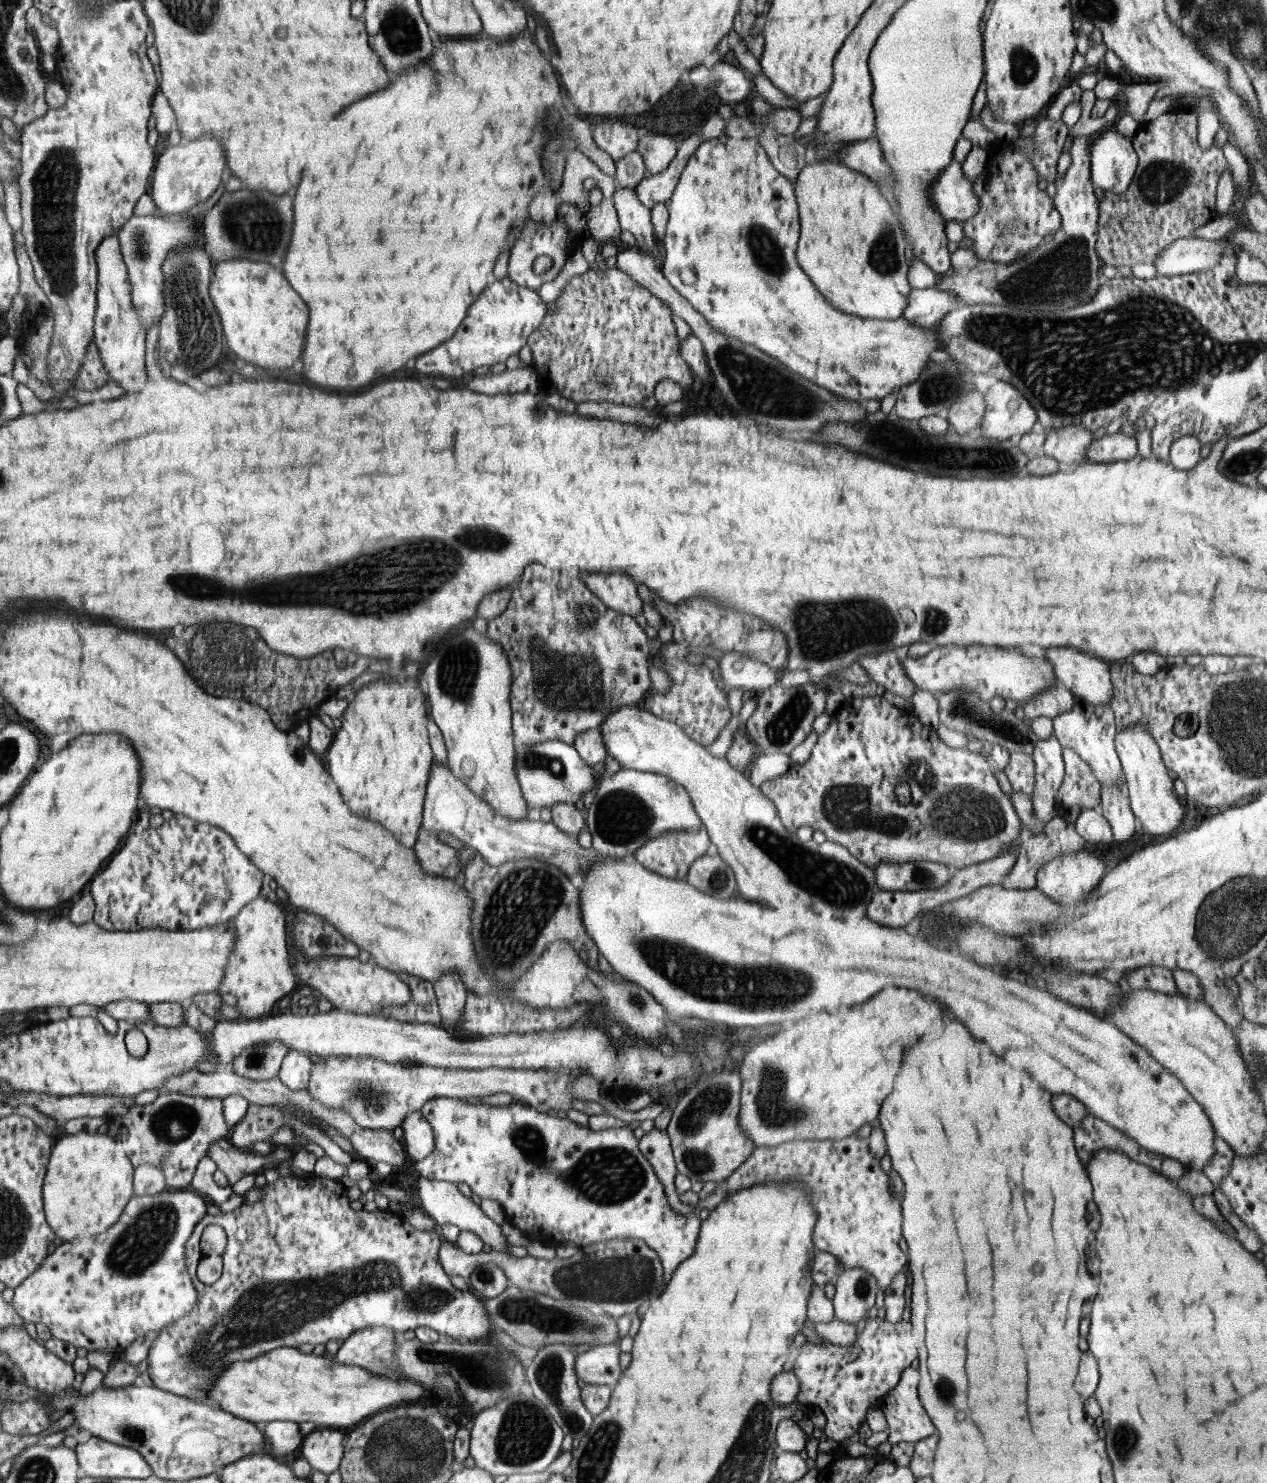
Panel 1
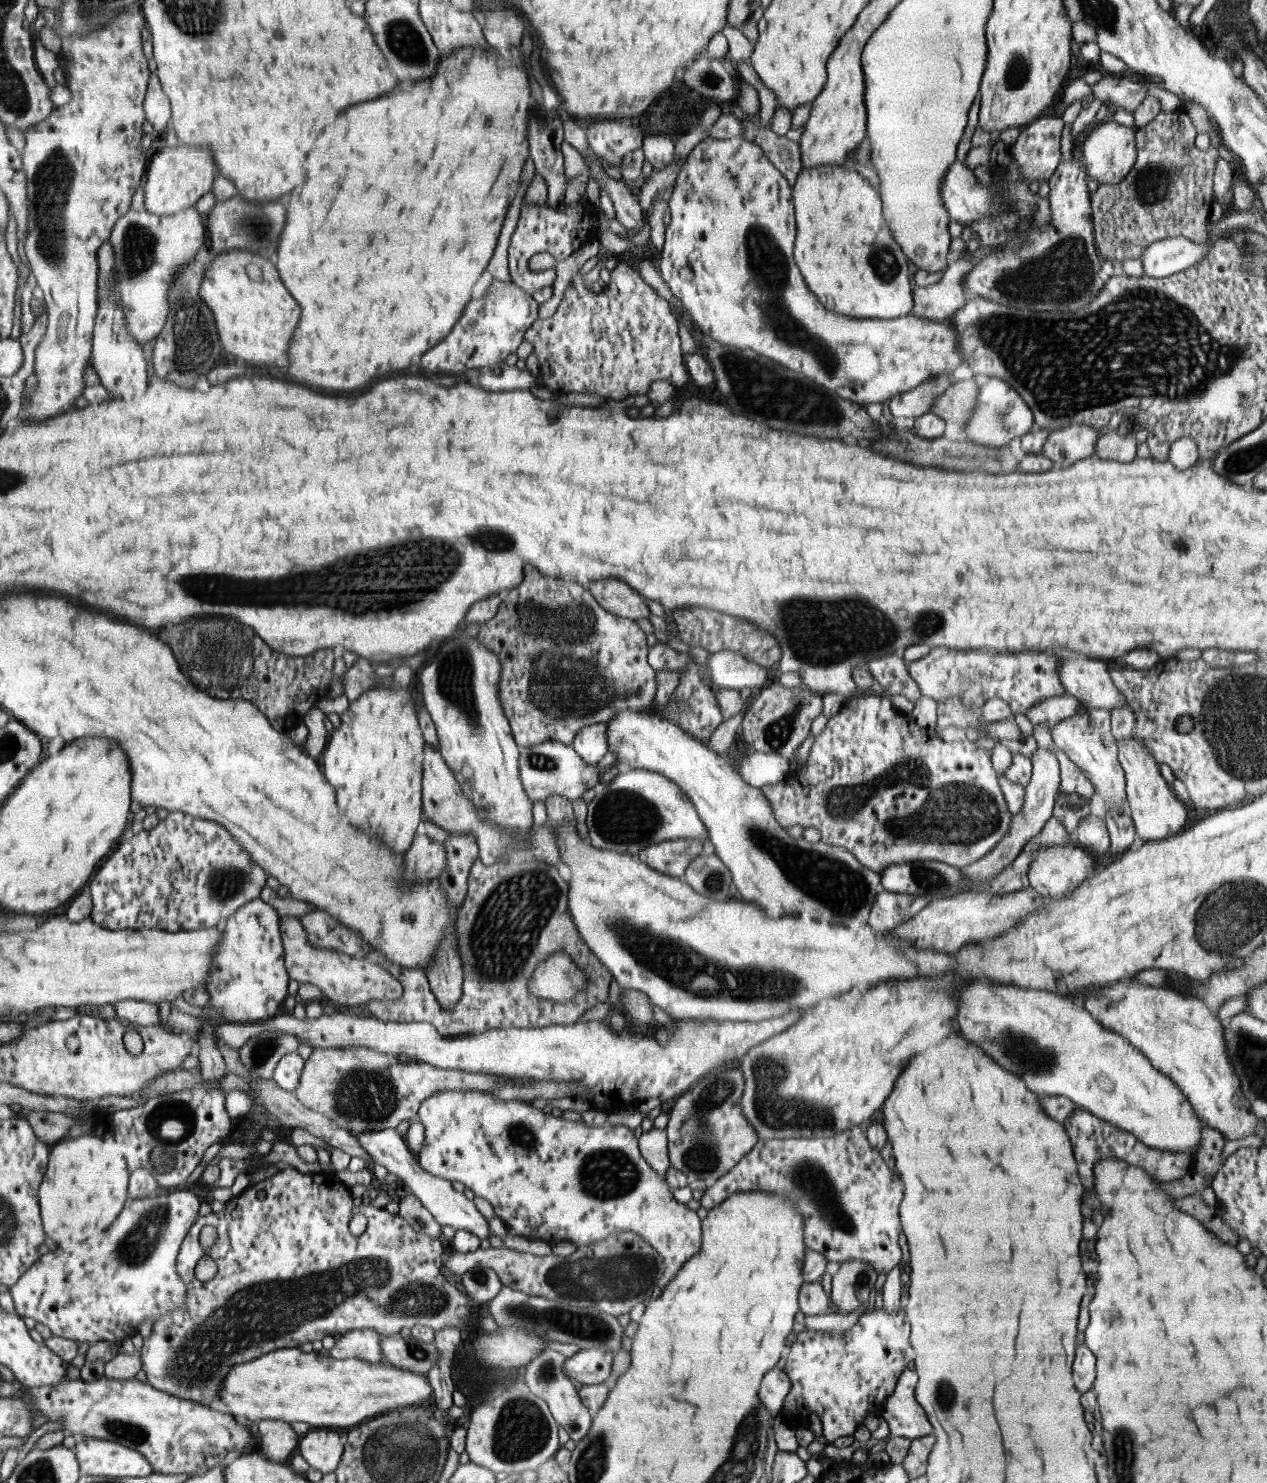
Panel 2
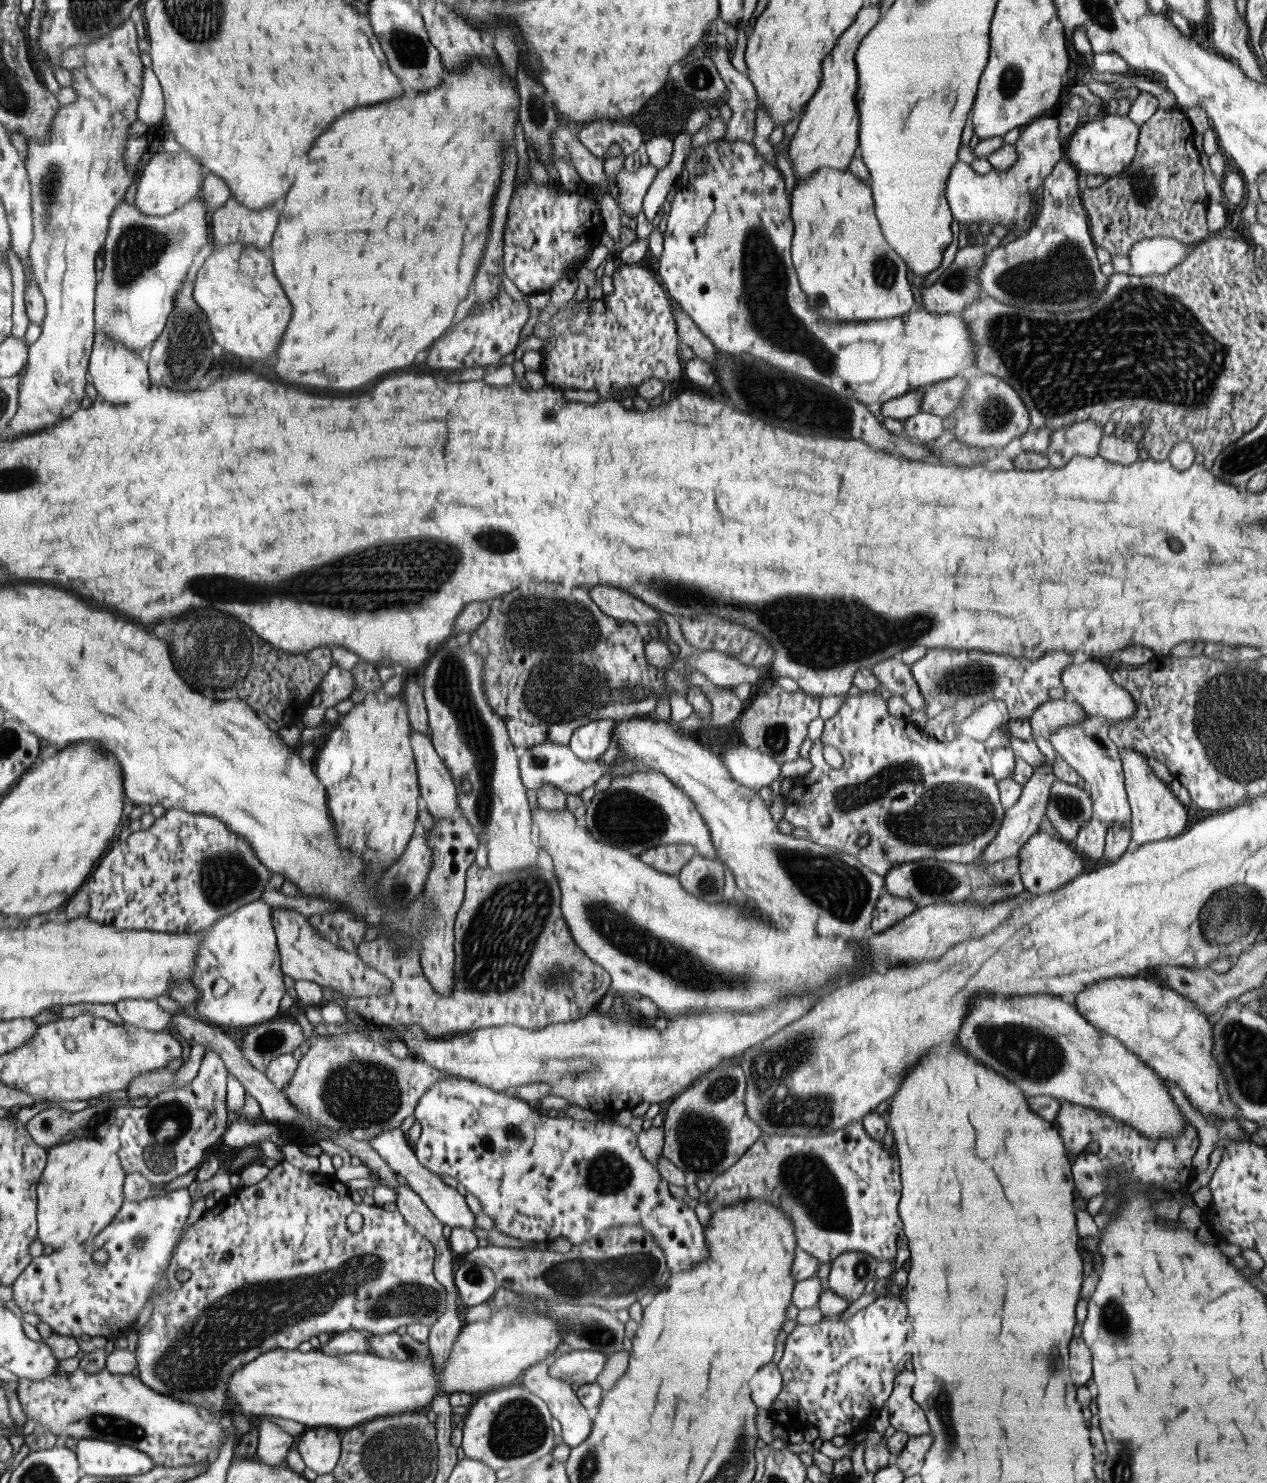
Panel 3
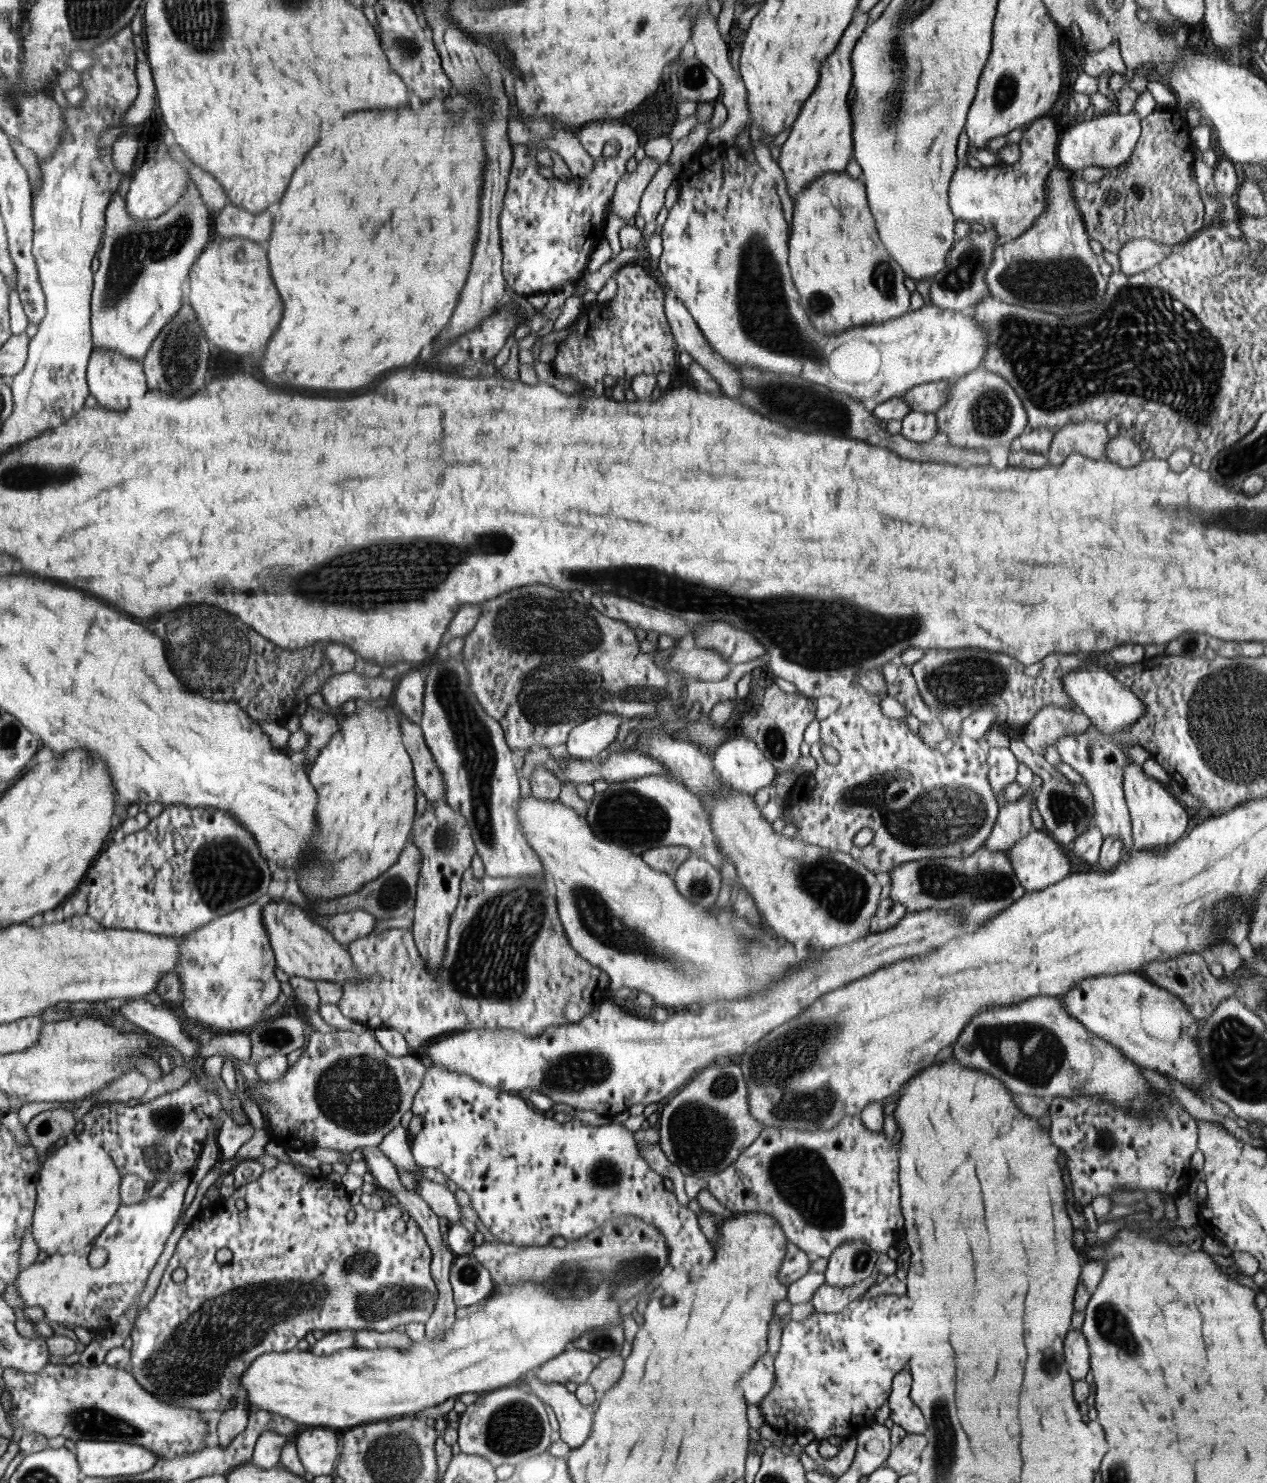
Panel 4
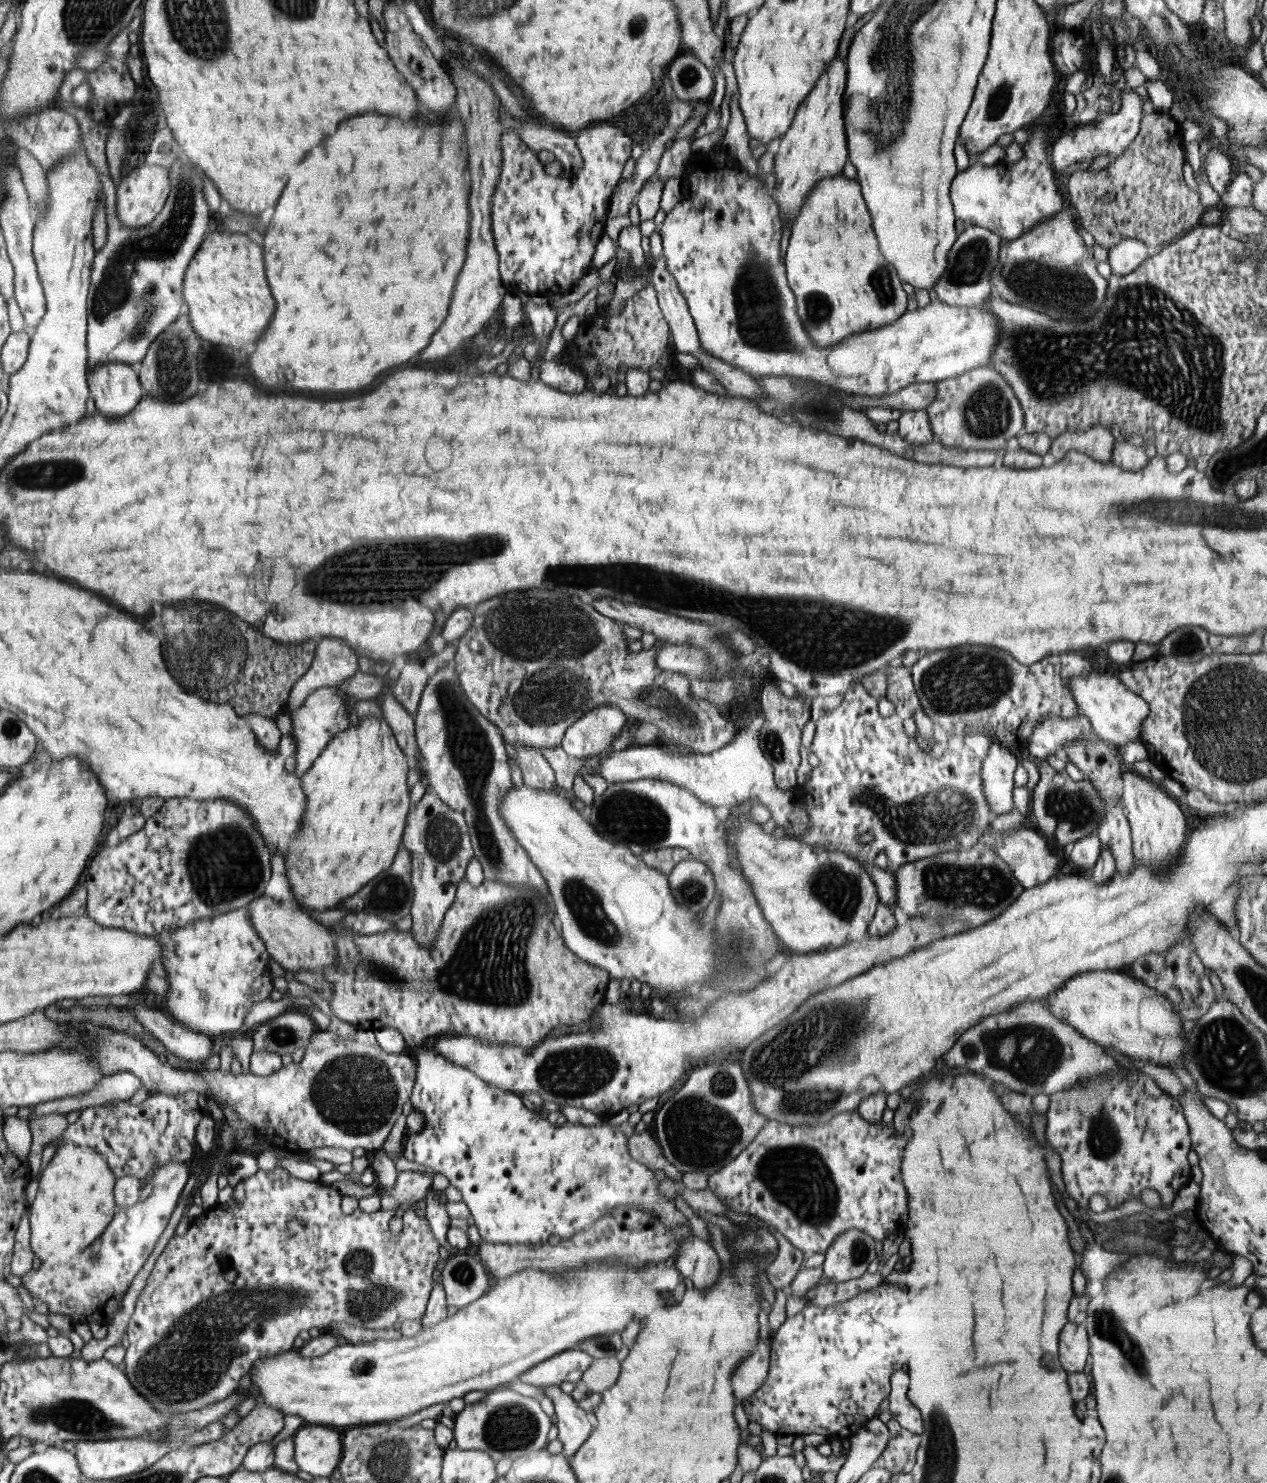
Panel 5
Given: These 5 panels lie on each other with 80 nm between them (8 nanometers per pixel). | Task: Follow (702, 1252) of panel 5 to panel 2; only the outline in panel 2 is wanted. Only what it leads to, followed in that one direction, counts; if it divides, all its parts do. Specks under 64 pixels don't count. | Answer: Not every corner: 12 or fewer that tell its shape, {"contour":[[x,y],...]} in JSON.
{"contour":[[446,1090],[416,1156],[514,1235],[639,1234],[663,1283],[696,1211],[624,1125]]}

